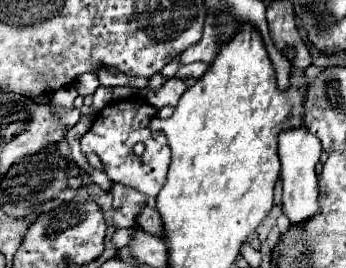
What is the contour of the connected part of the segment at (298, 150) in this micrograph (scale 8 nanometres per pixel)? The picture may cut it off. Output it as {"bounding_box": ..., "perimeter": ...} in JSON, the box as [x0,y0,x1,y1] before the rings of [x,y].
{"bounding_box":[279,124,321,224],"perimeter":[[[307,124],[285,128],[279,134],[279,158],[281,158],[281,180],[283,180],[283,212],[293,224],[305,222],[319,212],[317,204],[317,174],[315,164],[321,156],[321,144],[315,134],[307,132]]]}

